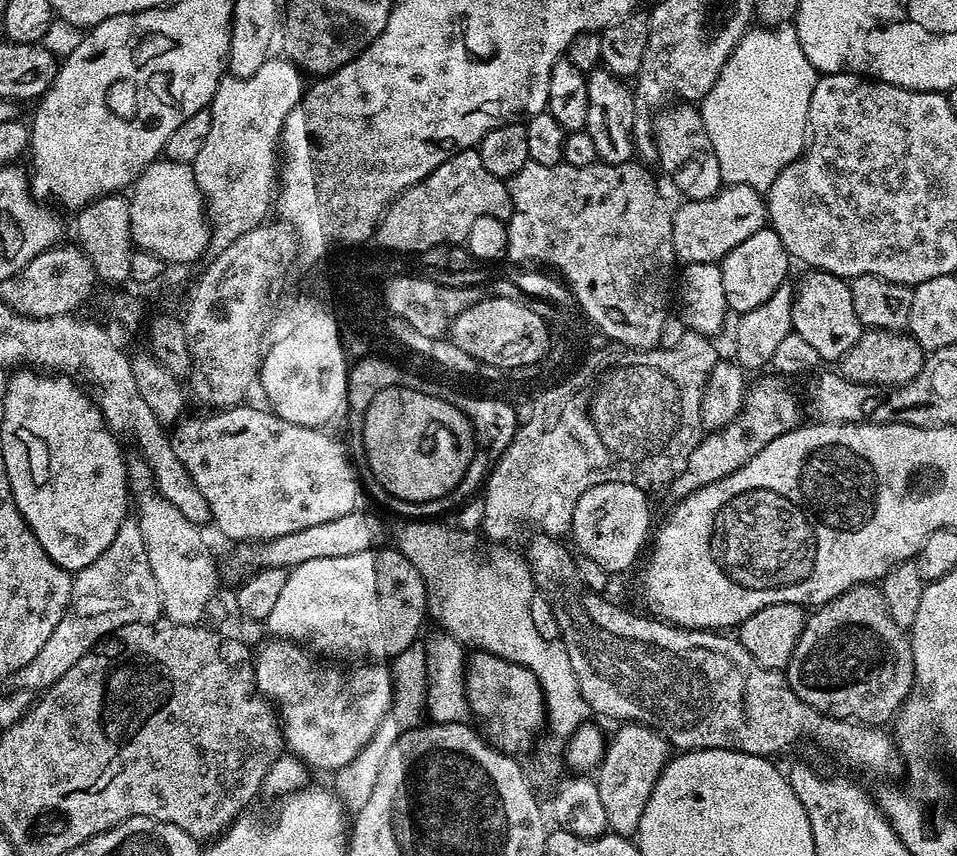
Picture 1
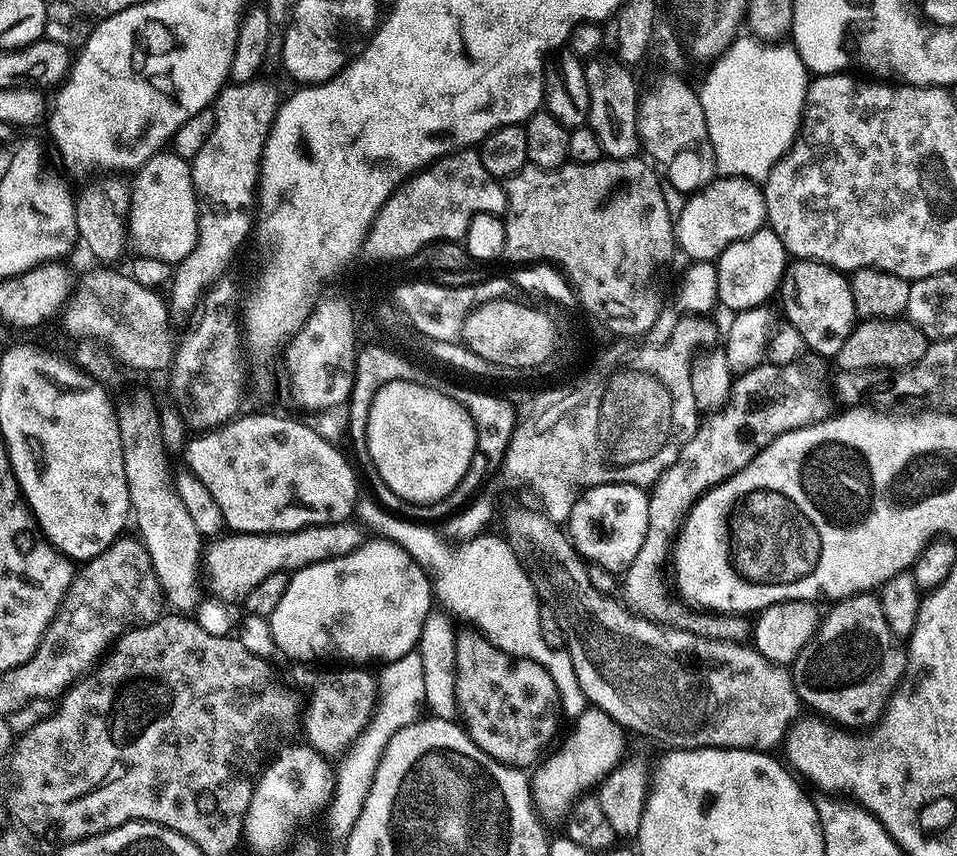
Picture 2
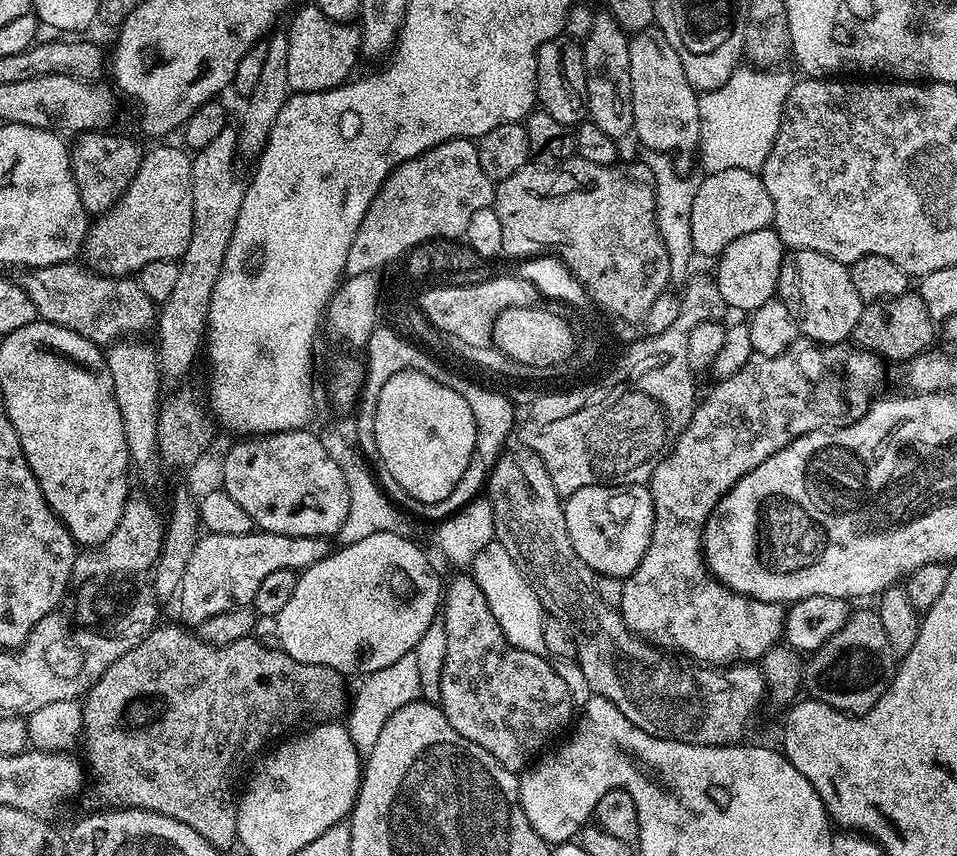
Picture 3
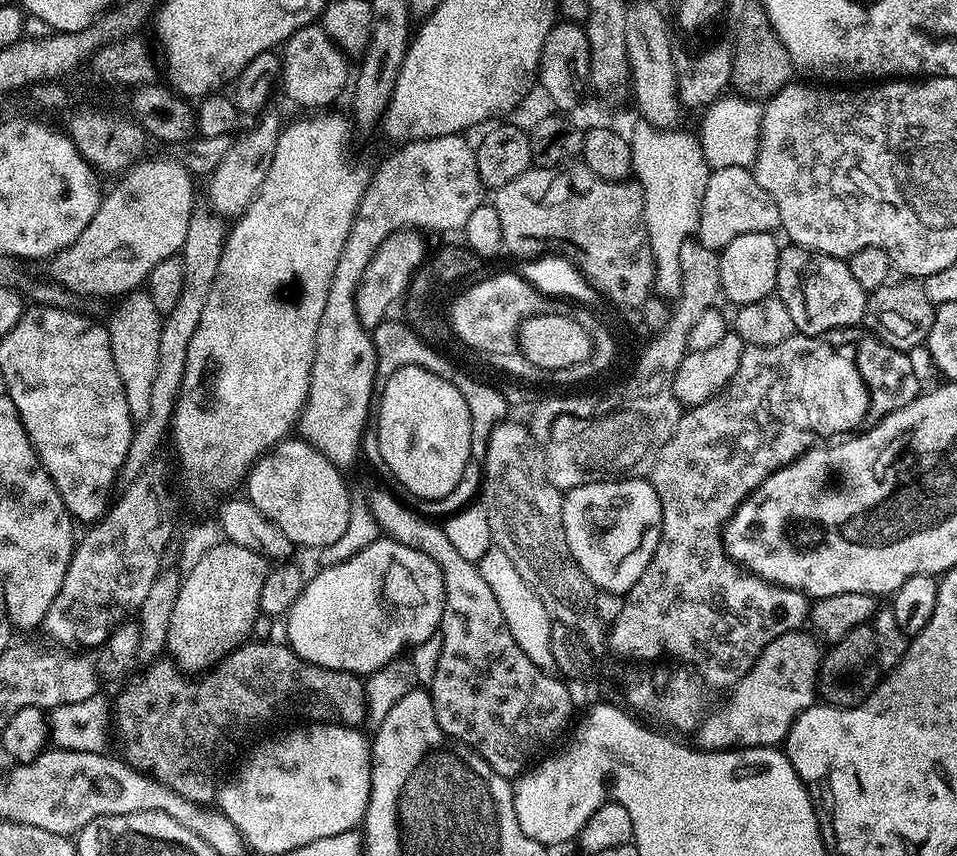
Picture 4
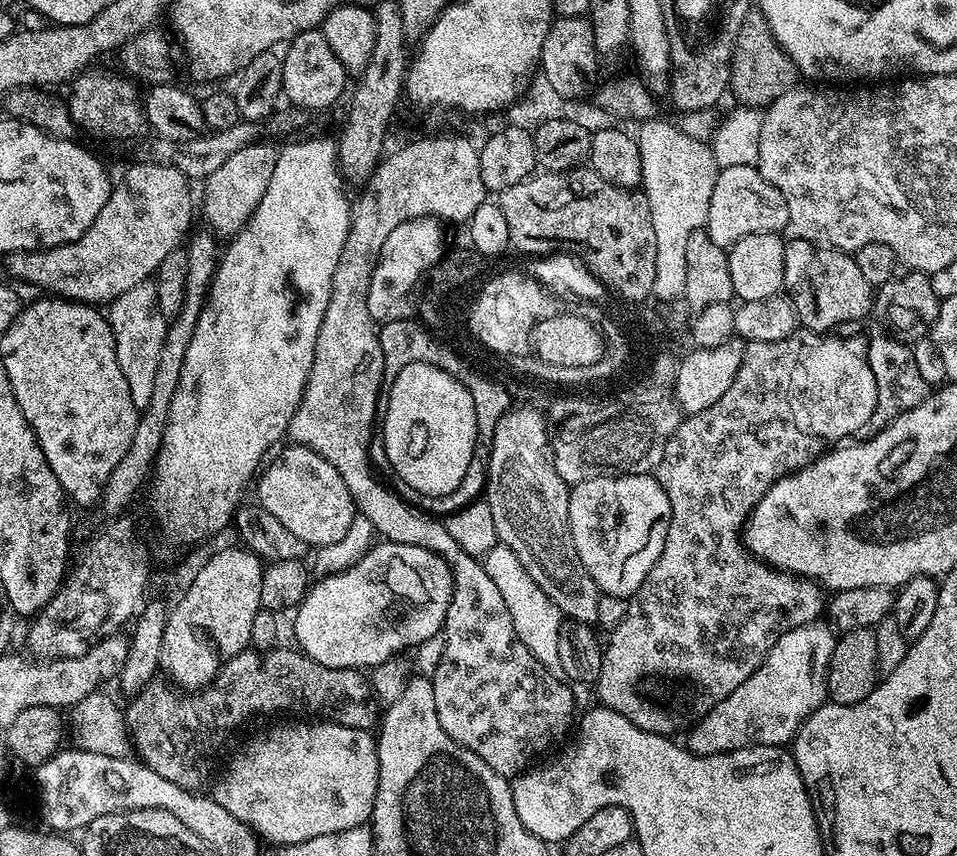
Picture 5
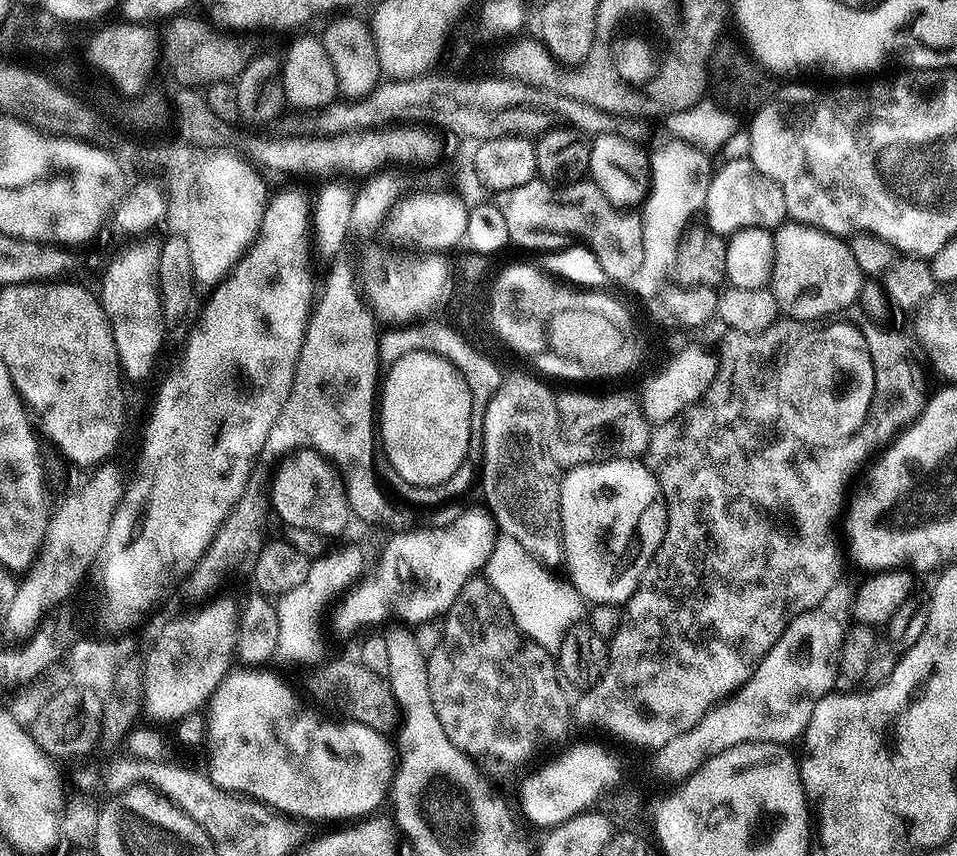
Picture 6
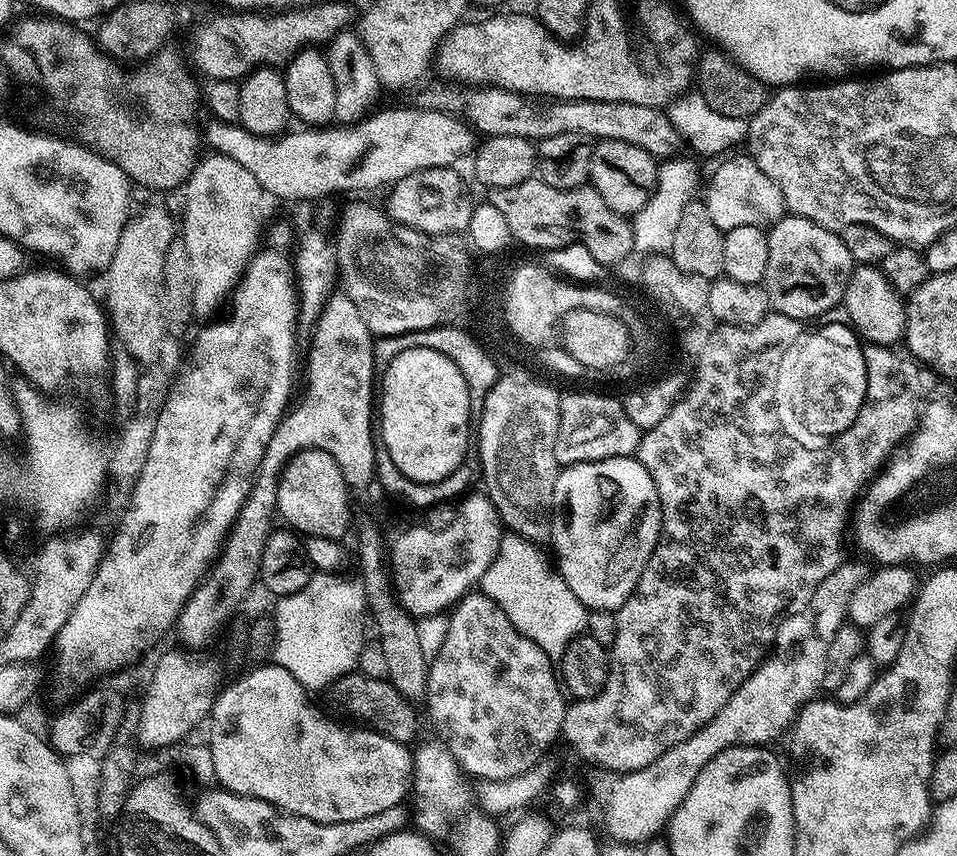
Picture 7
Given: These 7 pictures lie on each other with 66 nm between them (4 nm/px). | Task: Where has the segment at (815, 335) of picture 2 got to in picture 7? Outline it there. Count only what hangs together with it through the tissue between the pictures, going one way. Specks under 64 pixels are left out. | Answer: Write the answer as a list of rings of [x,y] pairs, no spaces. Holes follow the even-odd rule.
[[[785,214],[767,229],[768,258],[762,283],[768,295],[771,311],[788,317],[789,321],[812,320],[823,312],[831,313],[843,301],[848,284],[852,281],[854,261],[850,258],[850,250],[846,250],[846,242],[842,242],[839,231],[823,227],[828,226],[801,216]]]

